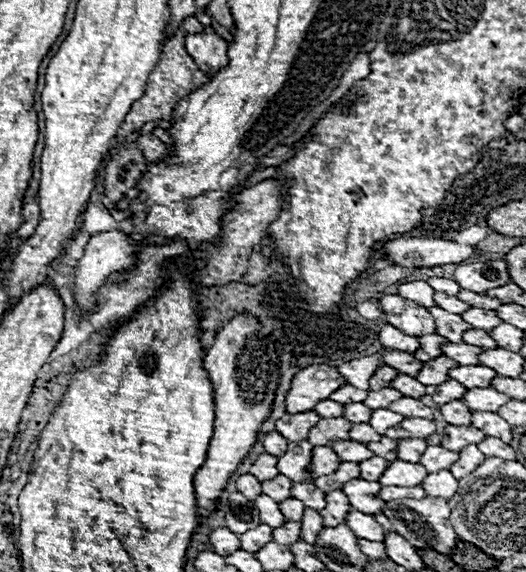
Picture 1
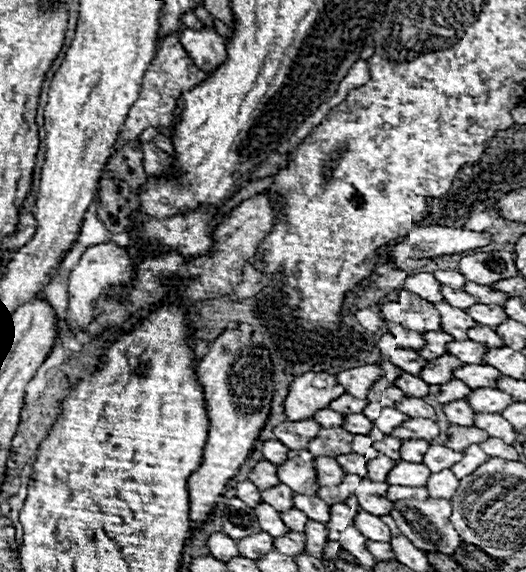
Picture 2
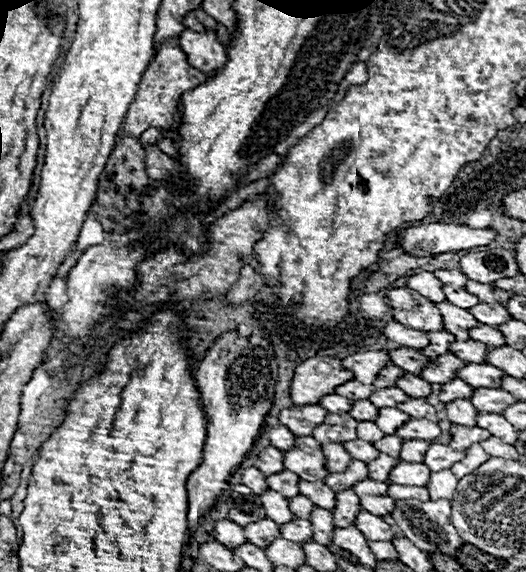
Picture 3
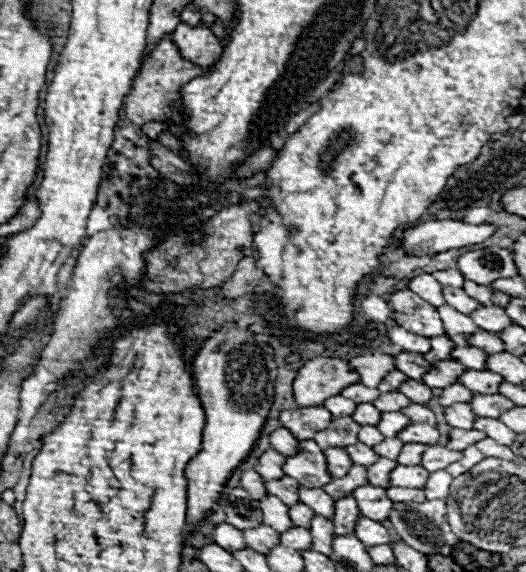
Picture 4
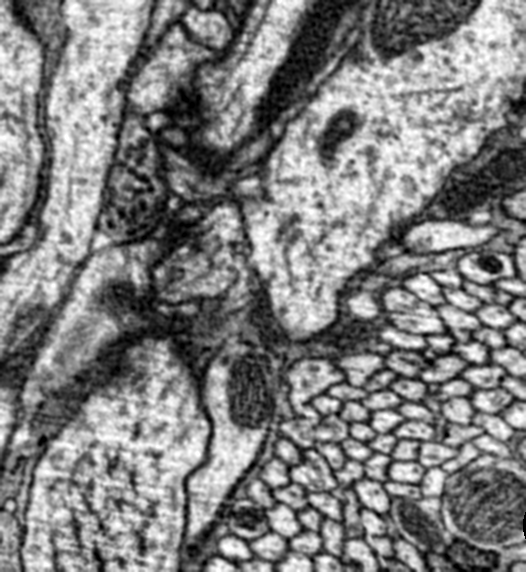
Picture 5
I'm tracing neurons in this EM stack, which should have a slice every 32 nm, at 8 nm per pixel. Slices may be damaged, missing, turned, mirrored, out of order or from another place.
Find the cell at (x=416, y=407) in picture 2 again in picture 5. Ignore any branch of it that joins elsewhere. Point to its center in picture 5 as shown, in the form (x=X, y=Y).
(x=412, y=411)

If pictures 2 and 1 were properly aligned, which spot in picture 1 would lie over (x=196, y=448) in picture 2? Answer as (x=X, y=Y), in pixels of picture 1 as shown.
(x=201, y=443)

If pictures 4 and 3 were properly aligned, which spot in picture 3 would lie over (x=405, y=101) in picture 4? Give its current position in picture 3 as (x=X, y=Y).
(x=412, y=94)

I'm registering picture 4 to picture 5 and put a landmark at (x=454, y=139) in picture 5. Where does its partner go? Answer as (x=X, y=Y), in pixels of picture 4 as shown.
(x=455, y=141)

